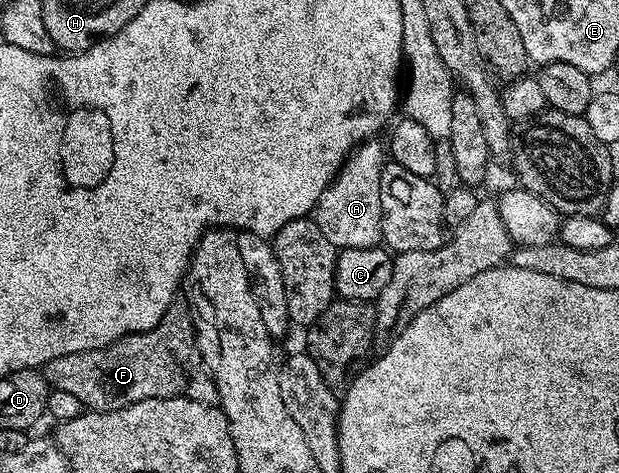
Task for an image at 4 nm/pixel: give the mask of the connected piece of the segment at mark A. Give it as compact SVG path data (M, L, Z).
M379 141L361 142L340 167L339 174L316 202L314 220L322 228L322 236L338 248L366 248L381 241L382 192L380 177L384 171L386 150Z

